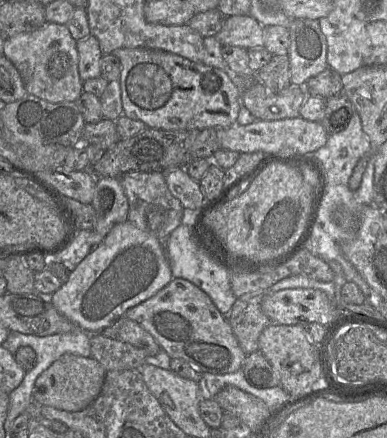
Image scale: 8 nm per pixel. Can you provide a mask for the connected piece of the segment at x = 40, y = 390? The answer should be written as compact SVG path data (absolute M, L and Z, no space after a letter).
M66 353L44 370L36 379L33 400L41 405L77 412L89 406L101 392L105 368L94 358Z

